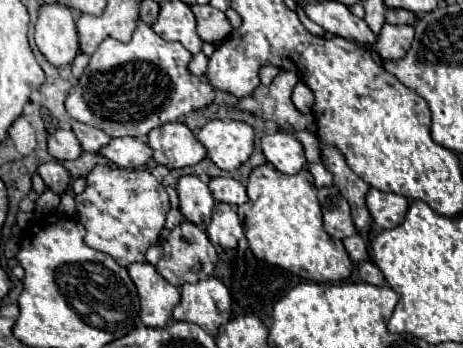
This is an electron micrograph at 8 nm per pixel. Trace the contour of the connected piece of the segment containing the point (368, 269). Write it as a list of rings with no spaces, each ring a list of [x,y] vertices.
[[[362,262],[362,264],[358,266],[358,274],[360,274],[360,278],[362,278],[364,282],[368,282],[368,284],[374,284],[374,286],[384,286],[384,284],[386,284],[384,274],[382,274],[372,262]]]

